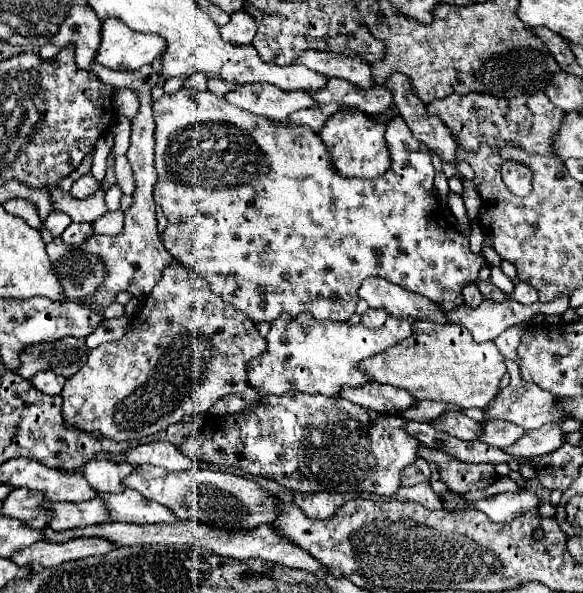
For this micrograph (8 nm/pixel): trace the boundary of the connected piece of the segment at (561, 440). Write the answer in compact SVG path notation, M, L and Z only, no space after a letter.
M527 432L519 444L513 444L511 448L505 448L505 452L521 458L531 458L531 456L543 456L553 450L559 450L565 444L567 432Z

